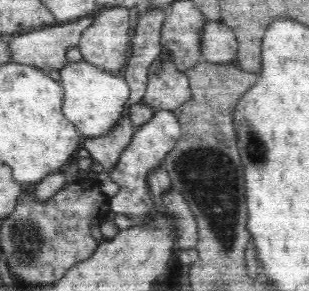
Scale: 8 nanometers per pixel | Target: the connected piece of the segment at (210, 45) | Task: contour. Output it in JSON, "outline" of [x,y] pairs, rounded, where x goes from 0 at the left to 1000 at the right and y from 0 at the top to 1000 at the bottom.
{"outline":[[[663,69],[650,124],[650,179],[663,213],[748,220],[770,189],[770,144],[754,103],[722,72]]]}

